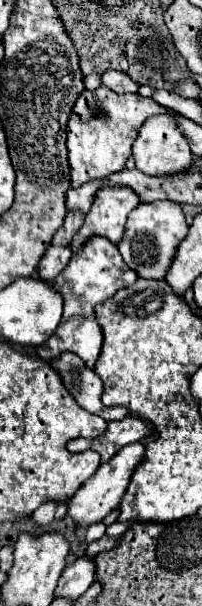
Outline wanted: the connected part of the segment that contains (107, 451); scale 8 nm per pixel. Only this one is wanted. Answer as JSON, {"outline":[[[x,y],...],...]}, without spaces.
{"outline":[[[126,416],[118,422],[108,422],[108,428],[104,434],[96,438],[76,438],[68,442],[70,452],[82,452],[82,450],[96,450],[102,456],[102,462],[110,460],[118,450],[122,450],[126,444],[138,442],[142,438],[148,438],[152,434],[152,426],[136,416]]]}

